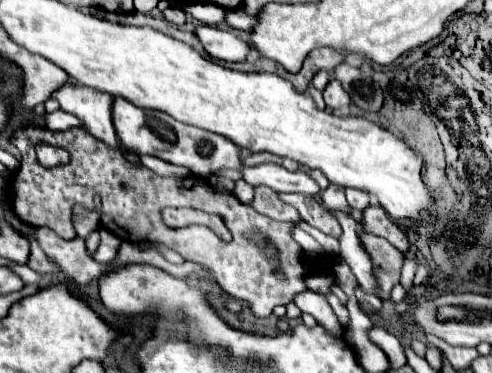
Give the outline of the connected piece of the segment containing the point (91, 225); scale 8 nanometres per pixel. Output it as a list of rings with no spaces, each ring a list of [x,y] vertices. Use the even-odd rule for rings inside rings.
[[[73,206],[73,214],[71,214],[71,222],[73,228],[77,232],[79,238],[87,240],[87,236],[95,230],[99,230],[99,216],[95,212],[85,210],[83,206]]]

